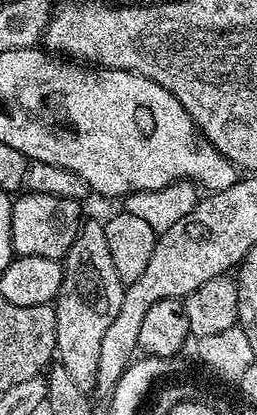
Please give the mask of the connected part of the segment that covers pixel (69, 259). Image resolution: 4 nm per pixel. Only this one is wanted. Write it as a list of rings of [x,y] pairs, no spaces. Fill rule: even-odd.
[[[84,221],[69,252],[61,261],[63,279],[59,294],[53,303],[57,316],[57,344],[55,345],[57,362],[71,373],[73,380],[77,380],[77,384],[81,384],[83,390],[90,391],[95,384],[97,360],[101,357],[101,336],[105,336],[105,331],[108,330],[109,324],[113,324],[121,308],[125,283],[117,276],[117,268],[113,268],[113,255],[109,252],[109,243],[105,241],[105,228],[102,221]]]

